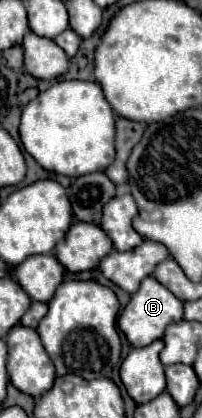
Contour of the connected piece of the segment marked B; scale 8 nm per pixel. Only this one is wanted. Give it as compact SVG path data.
M148 276L142 280L140 288L132 294L128 306L120 312L118 316L118 328L126 334L128 342L134 346L134 348L140 348L140 346L148 346L150 342L154 342L156 338L162 338L164 336L164 330L170 322L178 322L182 320L184 316L184 306L182 306L182 300L178 300L166 286L162 286L154 276Z

